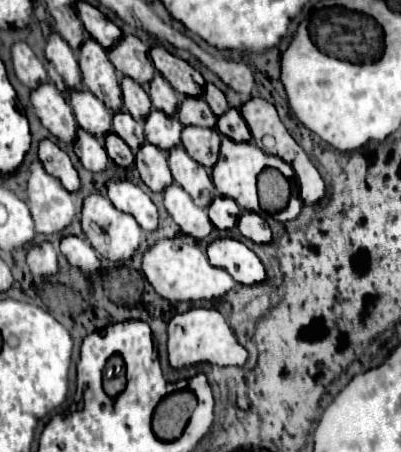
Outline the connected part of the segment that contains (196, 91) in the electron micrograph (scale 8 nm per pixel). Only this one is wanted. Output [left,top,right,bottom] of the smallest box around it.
[150,47,206,97]

